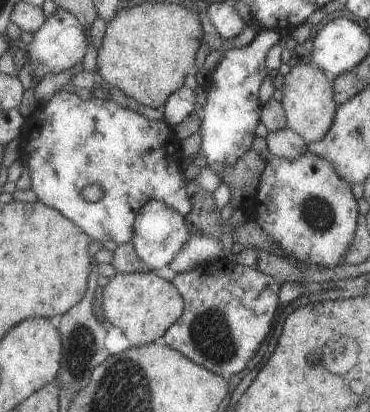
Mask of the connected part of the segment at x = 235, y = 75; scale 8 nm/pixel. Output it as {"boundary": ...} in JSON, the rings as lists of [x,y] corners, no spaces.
{"boundary":[[[263,29],[247,45],[225,51],[203,86],[207,95],[202,106],[203,117],[198,132],[201,136],[200,151],[205,156],[207,167],[218,177],[224,167],[232,166],[252,147],[254,129],[260,122],[258,89],[264,75],[269,71],[265,67],[265,54],[283,35],[278,30]]]}

